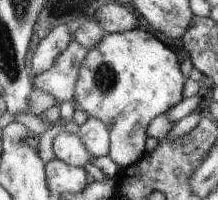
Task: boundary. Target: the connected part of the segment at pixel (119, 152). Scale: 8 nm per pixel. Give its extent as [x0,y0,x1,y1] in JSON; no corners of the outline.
[74,27,185,169]

